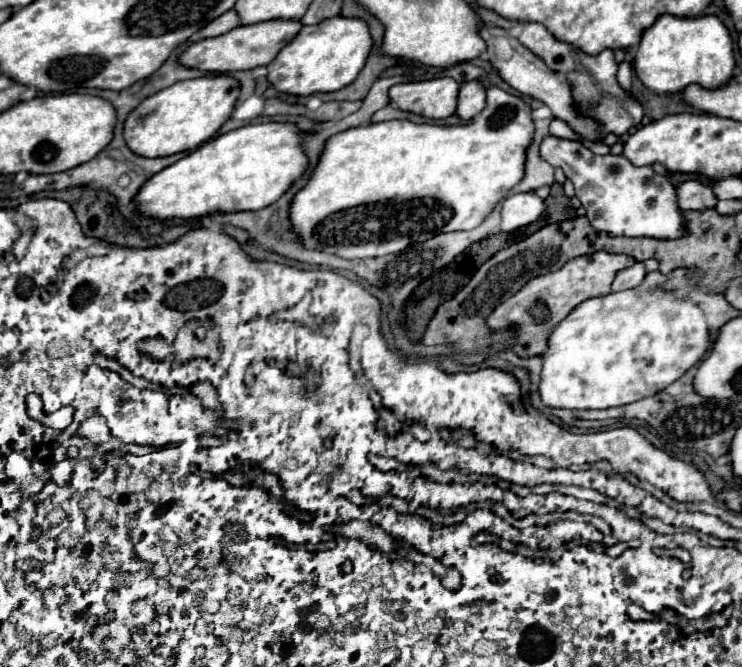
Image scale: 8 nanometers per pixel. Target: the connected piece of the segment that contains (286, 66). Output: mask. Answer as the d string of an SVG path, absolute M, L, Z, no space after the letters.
M335 16L315 26L303 26L301 32L289 44L285 44L275 60L267 66L267 82L275 86L277 92L293 96L311 96L317 92L341 90L351 84L361 72L371 44L373 42L363 20Z

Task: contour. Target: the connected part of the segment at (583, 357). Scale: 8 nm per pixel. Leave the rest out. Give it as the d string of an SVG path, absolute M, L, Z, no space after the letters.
M631 288L631 290L623 290L623 292L615 292L615 294L607 294L601 298L589 298L585 302L581 302L563 322L557 324L557 328L551 332L549 336L549 344L547 350L543 354L543 368L541 368L541 382L539 382L539 396L541 402L545 406L551 408L571 408L571 410L593 410L593 408L613 408L613 406L623 406L623 404L631 404L637 402L641 398L647 398L663 388L667 388L671 382L675 382L677 378L681 378L693 364L697 364L705 350L709 348L709 332L707 332L707 318L701 312L701 308L693 302L689 302L687 298L673 298L671 292L657 288L655 292L645 292L643 288Z

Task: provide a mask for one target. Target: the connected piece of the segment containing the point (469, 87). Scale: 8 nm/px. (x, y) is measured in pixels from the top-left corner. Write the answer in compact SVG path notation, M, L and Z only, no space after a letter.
M481 82L461 84L455 114L467 122L473 116L477 116L483 110L483 106L485 106L485 84L481 84Z

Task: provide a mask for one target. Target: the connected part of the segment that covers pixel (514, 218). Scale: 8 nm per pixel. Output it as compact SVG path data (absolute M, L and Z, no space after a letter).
M533 192L507 196L501 204L501 232L513 232L535 222L543 210L543 200L537 198Z

